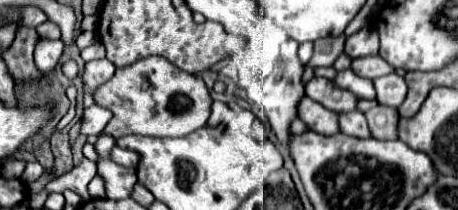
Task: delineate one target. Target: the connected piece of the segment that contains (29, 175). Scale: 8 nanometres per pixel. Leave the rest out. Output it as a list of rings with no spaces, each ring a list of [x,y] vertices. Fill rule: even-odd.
[[[38,161],[26,163],[26,169],[24,169],[24,173],[20,175],[20,181],[22,181],[22,183],[32,183],[32,181],[36,181],[36,179],[42,175],[42,171],[44,171],[44,167],[42,167]]]

